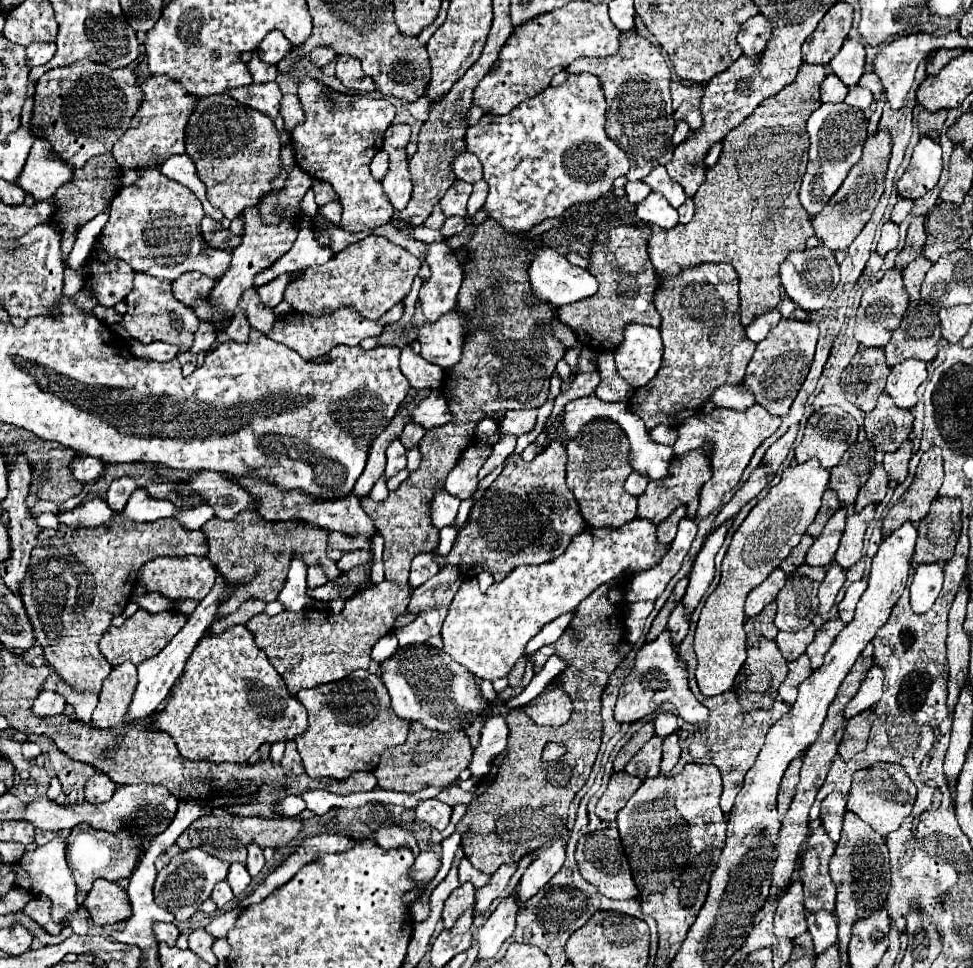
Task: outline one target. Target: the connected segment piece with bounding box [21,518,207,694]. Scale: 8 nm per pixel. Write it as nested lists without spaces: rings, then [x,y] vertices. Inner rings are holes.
[[[161,518],[149,524],[143,522],[121,522],[113,520],[111,524],[99,528],[69,528],[59,526],[57,530],[41,530],[39,542],[31,552],[31,562],[21,586],[21,598],[31,618],[35,630],[35,640],[43,648],[47,664],[73,688],[81,692],[101,692],[103,680],[109,676],[111,666],[99,650],[99,638],[109,628],[109,622],[115,614],[121,614],[137,586],[137,570],[147,562],[159,556],[205,556],[207,544],[201,530],[185,530],[175,518]]]

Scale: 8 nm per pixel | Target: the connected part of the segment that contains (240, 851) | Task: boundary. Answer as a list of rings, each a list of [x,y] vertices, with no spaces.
[[[213,808],[211,814],[195,820],[179,838],[177,846],[181,850],[191,850],[191,848],[201,848],[203,852],[219,858],[221,862],[227,862],[229,866],[233,862],[247,862],[247,846],[257,844],[259,848],[283,848],[287,846],[303,828],[301,818],[259,818],[259,816],[239,816],[231,814],[225,808]]]

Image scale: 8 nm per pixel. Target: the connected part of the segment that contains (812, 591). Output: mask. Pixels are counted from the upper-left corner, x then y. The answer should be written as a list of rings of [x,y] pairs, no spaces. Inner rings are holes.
[[[801,564],[787,576],[785,586],[777,594],[775,626],[783,632],[797,632],[811,624],[817,614],[817,590],[825,578],[823,566]]]

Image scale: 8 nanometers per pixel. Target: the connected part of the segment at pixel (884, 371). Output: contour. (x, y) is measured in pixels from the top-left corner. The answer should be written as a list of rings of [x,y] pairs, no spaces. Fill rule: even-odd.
[[[861,348],[841,376],[845,398],[863,412],[871,412],[877,396],[885,390],[889,366],[885,364],[883,348]]]

